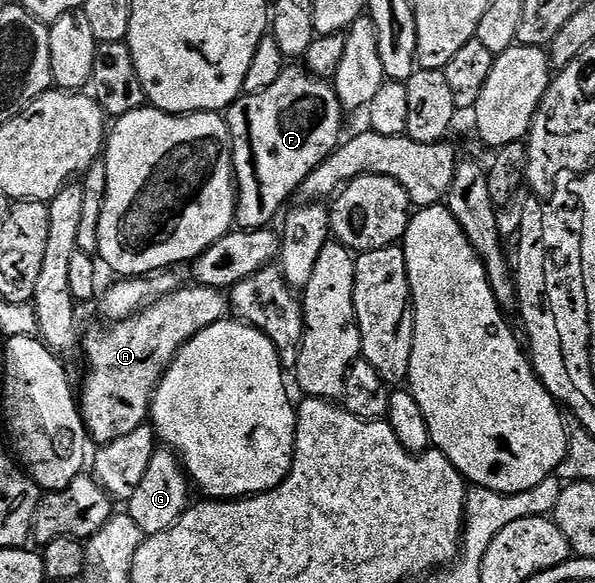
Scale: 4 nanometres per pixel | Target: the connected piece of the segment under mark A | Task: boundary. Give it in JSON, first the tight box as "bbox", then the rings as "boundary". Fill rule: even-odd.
{"bbox":[78,286,230,444],"boundary":[[[181,286],[179,291],[162,297],[137,315],[83,336],[82,355],[84,351],[92,372],[85,377],[84,388],[78,391],[78,404],[93,444],[109,443],[145,426],[152,398],[168,366],[176,360],[176,354],[198,332],[221,322],[229,314],[230,303],[225,292],[215,291],[213,287],[191,286]]]}

